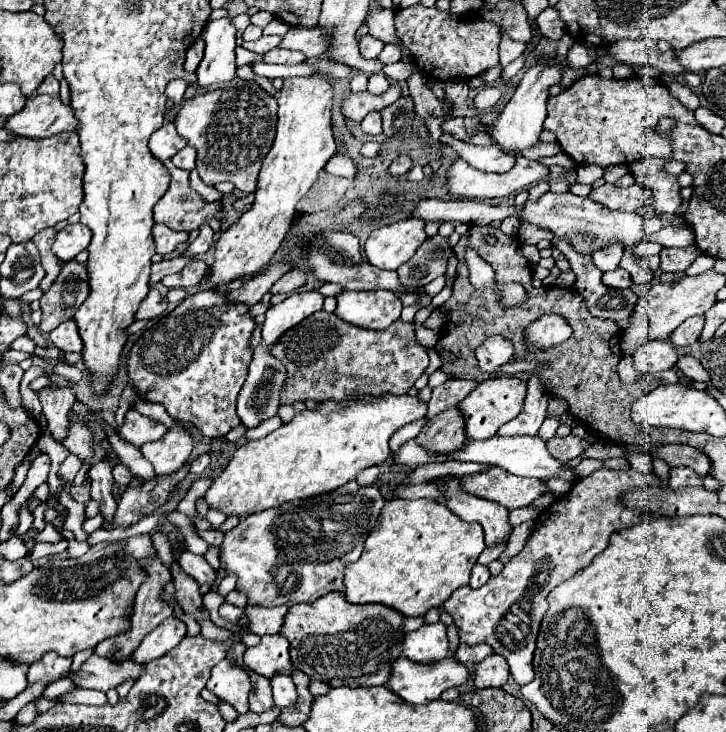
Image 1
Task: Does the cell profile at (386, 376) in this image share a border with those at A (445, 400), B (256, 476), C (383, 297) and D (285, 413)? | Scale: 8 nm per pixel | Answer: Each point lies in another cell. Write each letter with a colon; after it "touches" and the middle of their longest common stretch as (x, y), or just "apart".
A: apart
B: touches (361, 394)
C: touches (363, 327)
D: touches (293, 402)

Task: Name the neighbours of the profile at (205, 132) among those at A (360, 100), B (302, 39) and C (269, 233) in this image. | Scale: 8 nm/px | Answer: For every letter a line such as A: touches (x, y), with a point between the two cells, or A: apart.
A: apart
B: apart
C: touches (272, 141)

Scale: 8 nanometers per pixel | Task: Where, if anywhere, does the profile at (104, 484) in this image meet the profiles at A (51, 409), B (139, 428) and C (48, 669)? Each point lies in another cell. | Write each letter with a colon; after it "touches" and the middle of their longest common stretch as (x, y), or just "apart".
A: apart
B: apart
C: apart

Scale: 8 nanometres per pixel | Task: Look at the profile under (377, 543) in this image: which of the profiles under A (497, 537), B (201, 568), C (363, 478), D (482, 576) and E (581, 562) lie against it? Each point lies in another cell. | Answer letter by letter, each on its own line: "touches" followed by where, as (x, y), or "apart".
A: touches (469, 520)
B: apart
C: apart
D: touches (470, 573)
E: touches (453, 592)

